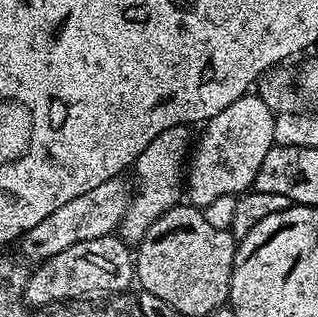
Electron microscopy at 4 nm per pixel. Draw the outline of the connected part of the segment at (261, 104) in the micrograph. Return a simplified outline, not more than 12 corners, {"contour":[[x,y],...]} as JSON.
{"contour":[[257,93],[203,124],[186,199],[208,209],[253,186],[276,115]]}

